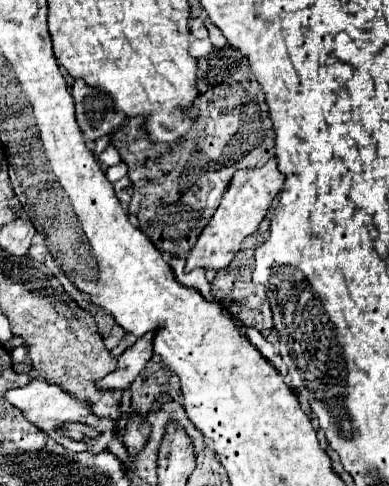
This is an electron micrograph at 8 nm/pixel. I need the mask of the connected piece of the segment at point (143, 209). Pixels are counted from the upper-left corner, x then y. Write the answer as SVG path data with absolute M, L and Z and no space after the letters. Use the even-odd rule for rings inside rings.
M240 64L238 70L232 74L232 78L224 80L222 84L216 84L206 94L198 96L194 106L200 110L200 116L196 118L200 122L200 132L190 132L182 140L174 144L158 144L148 138L144 118L136 116L130 118L124 130L118 130L112 134L112 142L120 150L122 162L128 164L128 178L134 184L134 194L130 200L130 214L134 214L140 220L140 228L144 234L150 236L152 244L162 250L168 256L186 256L192 246L196 244L200 232L206 228L206 222L210 216L214 216L214 210L220 204L222 194L226 192L232 176L240 168L260 168L274 156L274 128L266 104L266 96L262 92L262 86L256 82L250 64ZM182 216L186 222L190 220L192 228L182 228Z

